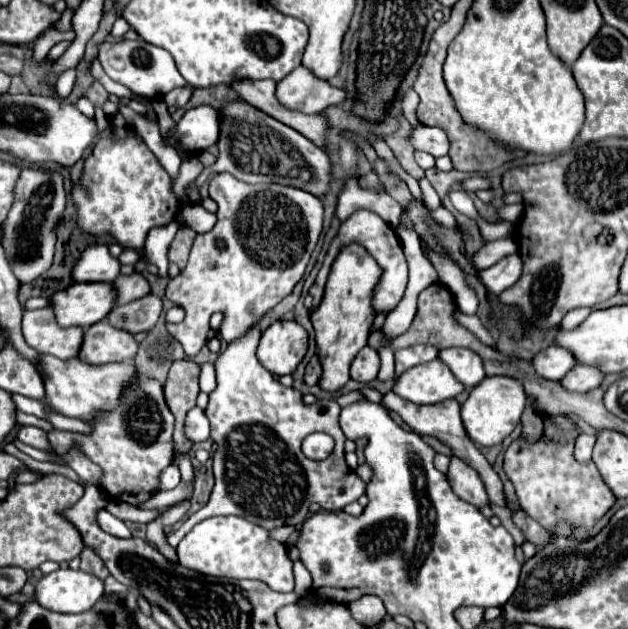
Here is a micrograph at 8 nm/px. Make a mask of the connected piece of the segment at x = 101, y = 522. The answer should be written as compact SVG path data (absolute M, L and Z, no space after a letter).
M98 510L98 526L104 532L120 536L120 538L130 538L132 536L130 530L128 530L128 526L122 520L118 520L116 516L112 516L110 512L106 512L106 510Z

